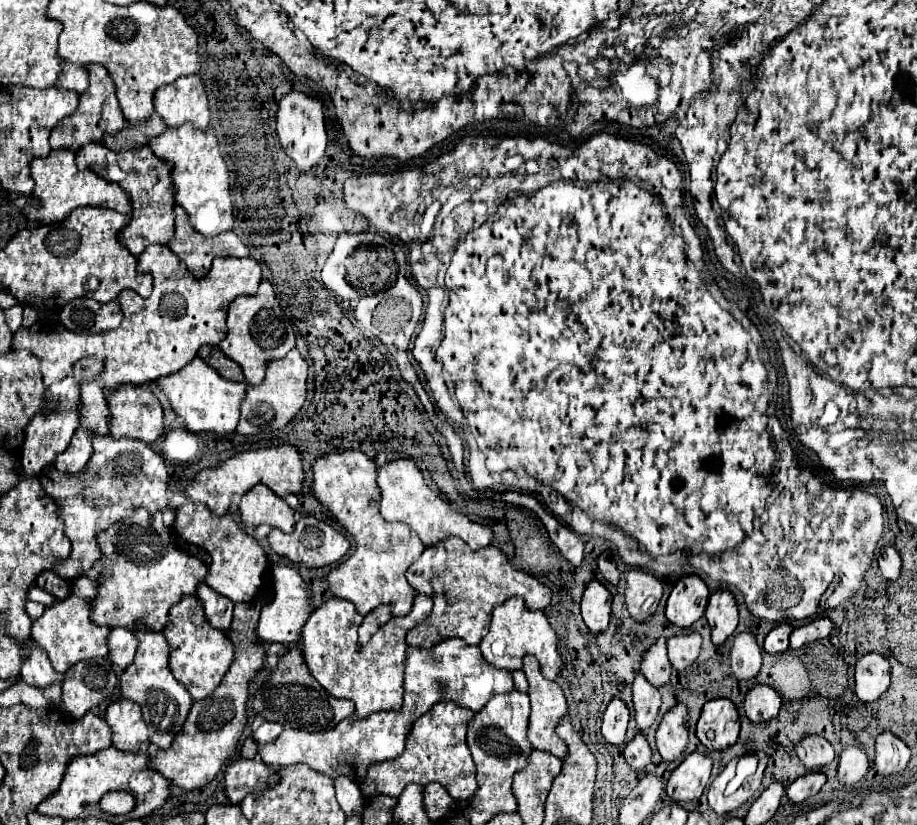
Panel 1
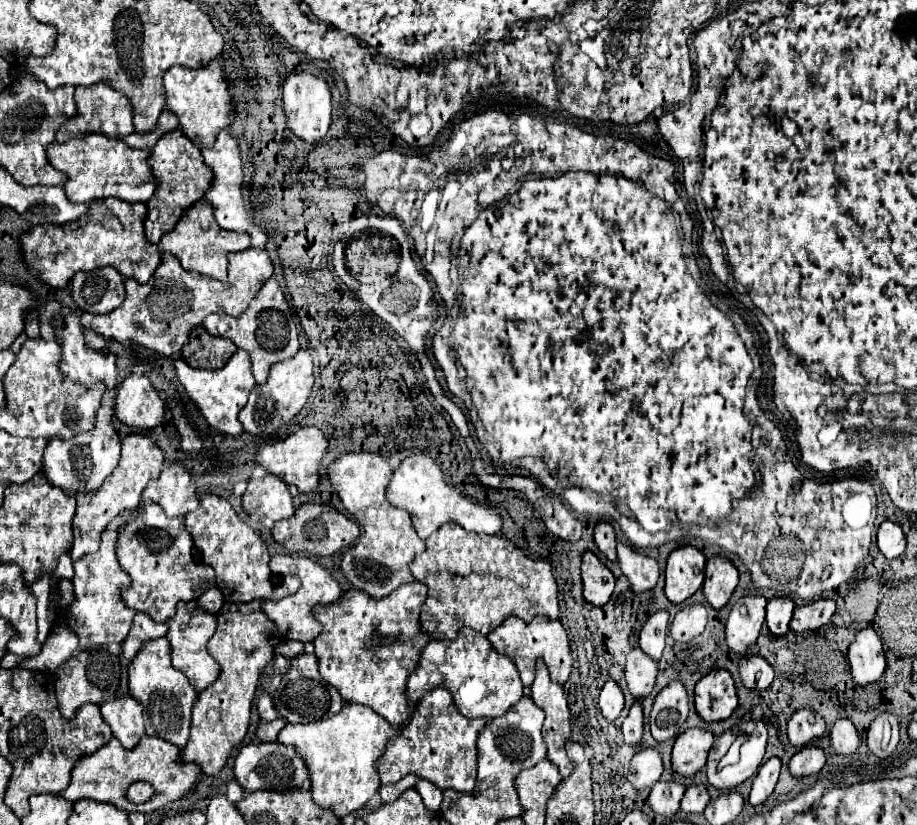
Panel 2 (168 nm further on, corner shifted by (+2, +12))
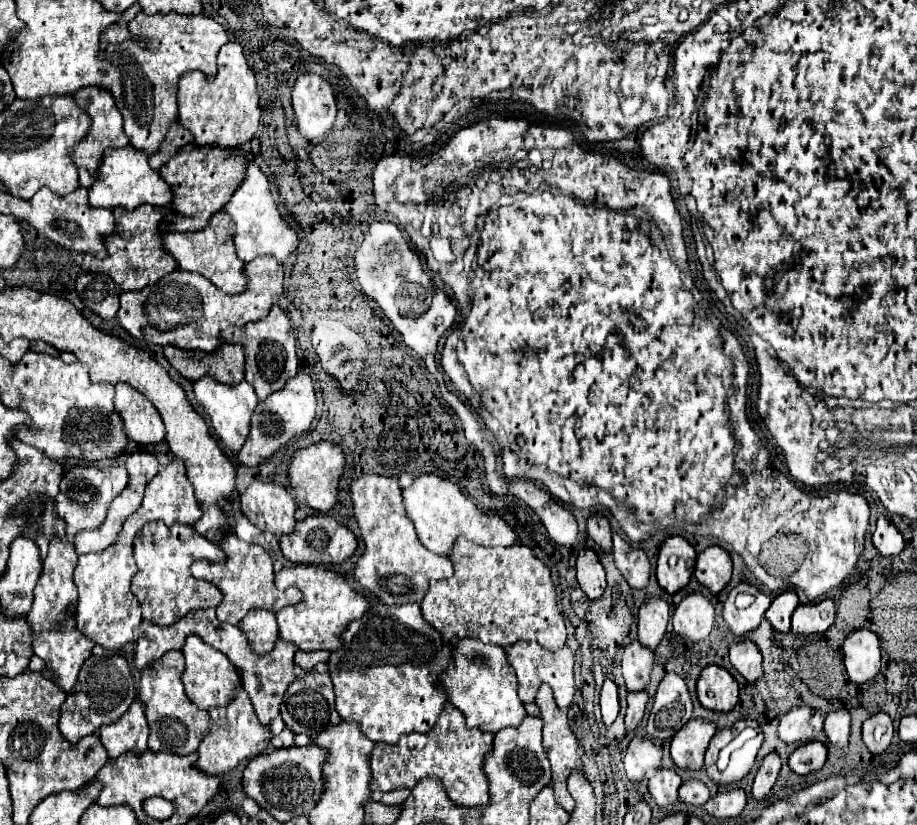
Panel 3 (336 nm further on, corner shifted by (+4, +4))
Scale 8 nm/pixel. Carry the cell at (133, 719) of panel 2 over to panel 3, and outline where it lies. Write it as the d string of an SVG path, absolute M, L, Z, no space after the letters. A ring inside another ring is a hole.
M135 700L115 724L101 728L99 738L109 760L117 760L125 752L143 754L147 750L147 736L149 726L145 718L145 706L141 700Z

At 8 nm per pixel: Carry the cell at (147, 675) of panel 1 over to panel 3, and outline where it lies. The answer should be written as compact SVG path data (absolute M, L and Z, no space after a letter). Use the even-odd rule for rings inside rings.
M171 650L163 658L159 658L157 662L153 662L141 670L139 698L147 706L145 714L147 714L147 722L151 728L149 750L153 750L153 752L187 756L191 752L197 752L203 736L207 736L207 730L211 730L209 712L191 704L191 700L185 696L185 690L181 684L183 668L185 668L183 654L177 650Z

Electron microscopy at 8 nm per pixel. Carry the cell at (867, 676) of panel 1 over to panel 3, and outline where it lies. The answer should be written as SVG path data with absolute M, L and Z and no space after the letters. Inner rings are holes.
M859 628L847 634L843 642L845 670L855 684L869 682L877 676L881 666L881 648L879 638L871 630Z

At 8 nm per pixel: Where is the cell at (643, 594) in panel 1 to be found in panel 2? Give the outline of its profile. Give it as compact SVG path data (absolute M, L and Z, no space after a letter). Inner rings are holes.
M621 542L617 544L617 558L619 558L619 566L621 566L623 574L627 576L627 580L631 582L631 590L635 594L643 594L657 584L657 580L659 580L657 560L643 556Z

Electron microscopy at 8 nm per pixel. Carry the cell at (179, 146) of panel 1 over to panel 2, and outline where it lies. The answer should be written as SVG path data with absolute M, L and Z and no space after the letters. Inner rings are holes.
M221 130L217 134L217 140L213 144L213 148L201 148L201 156L203 162L213 170L213 180L209 184L209 188L205 190L205 200L213 206L213 214L215 220L221 228L225 230L239 230L239 232L249 232L251 234L251 246L253 248L263 248L269 232L265 228L261 228L259 224L253 224L249 220L249 214L245 210L243 204L243 196L241 196L241 182L243 182L243 172L241 172L241 158L239 158L239 148L233 136L229 136L225 130Z

